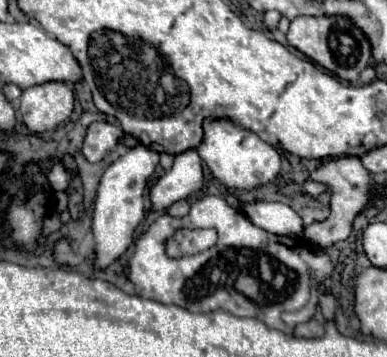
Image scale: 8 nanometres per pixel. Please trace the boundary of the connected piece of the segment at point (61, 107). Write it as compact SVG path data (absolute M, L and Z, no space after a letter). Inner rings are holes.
M45 82L31 86L21 94L23 122L31 132L57 128L73 112L73 90L65 82Z

